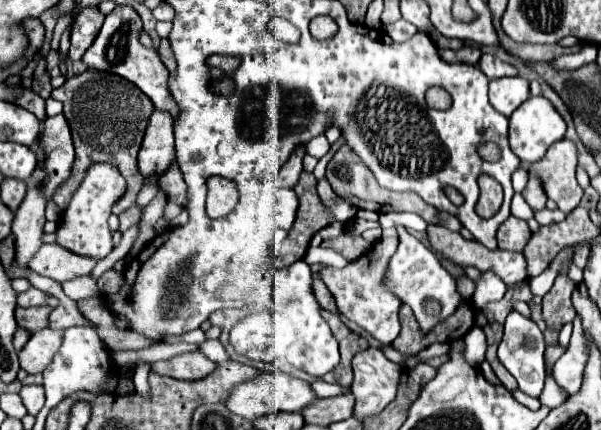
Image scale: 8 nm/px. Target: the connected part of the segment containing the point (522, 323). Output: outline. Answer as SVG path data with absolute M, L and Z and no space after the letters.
M513 310L505 320L505 334L499 344L499 360L515 376L515 380L519 382L519 390L533 398L539 398L539 394L543 390L543 380L545 380L543 352L545 352L543 334L537 328L537 324Z

